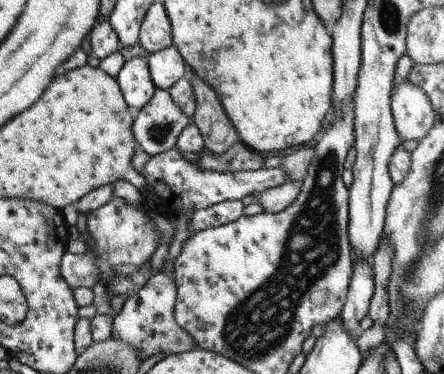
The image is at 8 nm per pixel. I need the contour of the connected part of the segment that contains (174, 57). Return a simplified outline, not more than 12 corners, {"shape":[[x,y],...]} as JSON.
{"shape":[[172,45],[146,57],[156,89],[168,90],[185,73]]}

